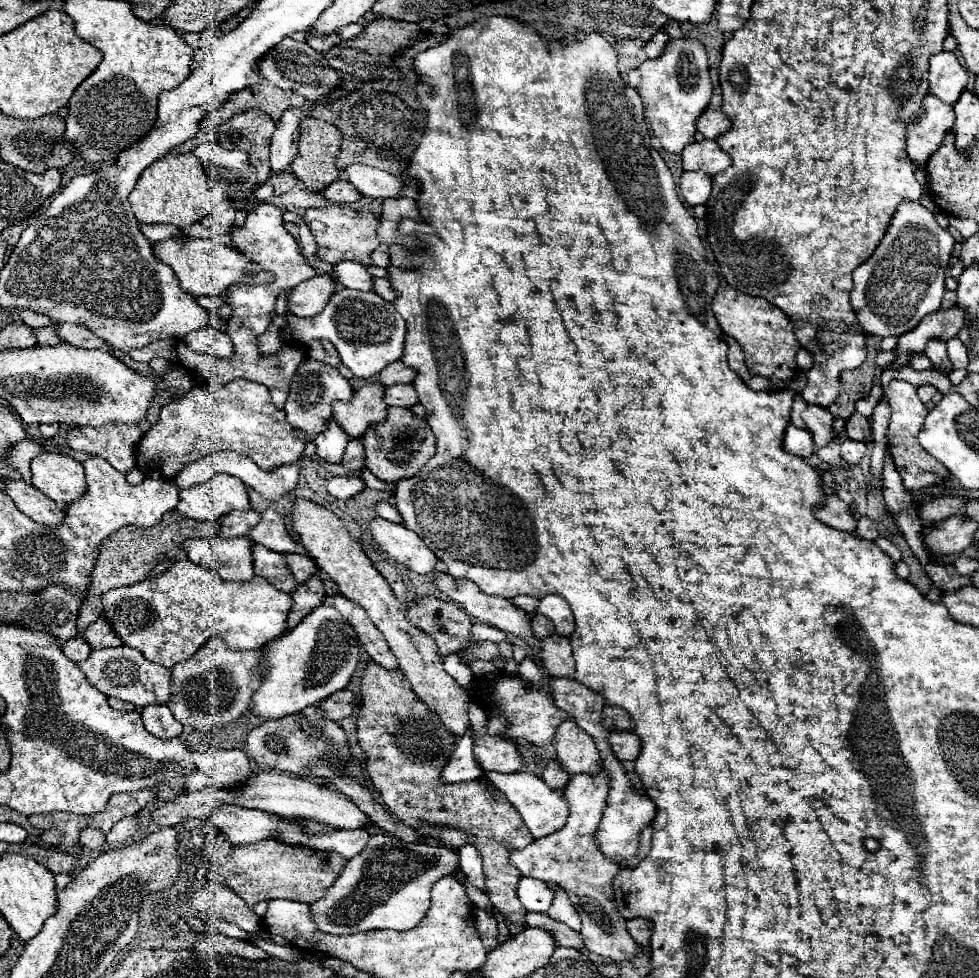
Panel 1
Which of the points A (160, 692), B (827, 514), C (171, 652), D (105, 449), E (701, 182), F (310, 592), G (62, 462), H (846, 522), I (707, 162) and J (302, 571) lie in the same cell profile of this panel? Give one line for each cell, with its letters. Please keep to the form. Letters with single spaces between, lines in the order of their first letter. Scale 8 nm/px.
A
B H
C
D
E
F
G
I
J

